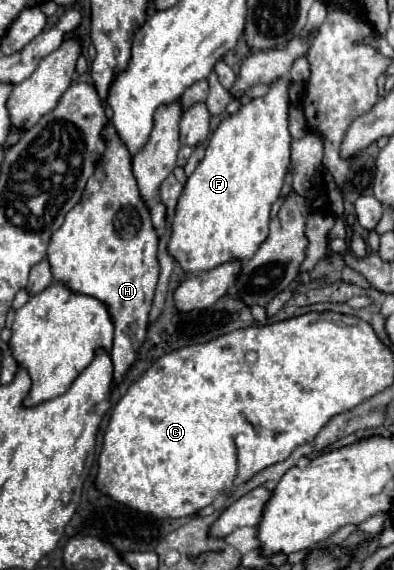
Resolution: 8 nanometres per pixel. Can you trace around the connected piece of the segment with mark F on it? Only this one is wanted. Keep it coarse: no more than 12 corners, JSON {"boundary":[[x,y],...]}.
{"boundary":[[290,82],[214,130],[170,254],[248,260],[290,170]]}

